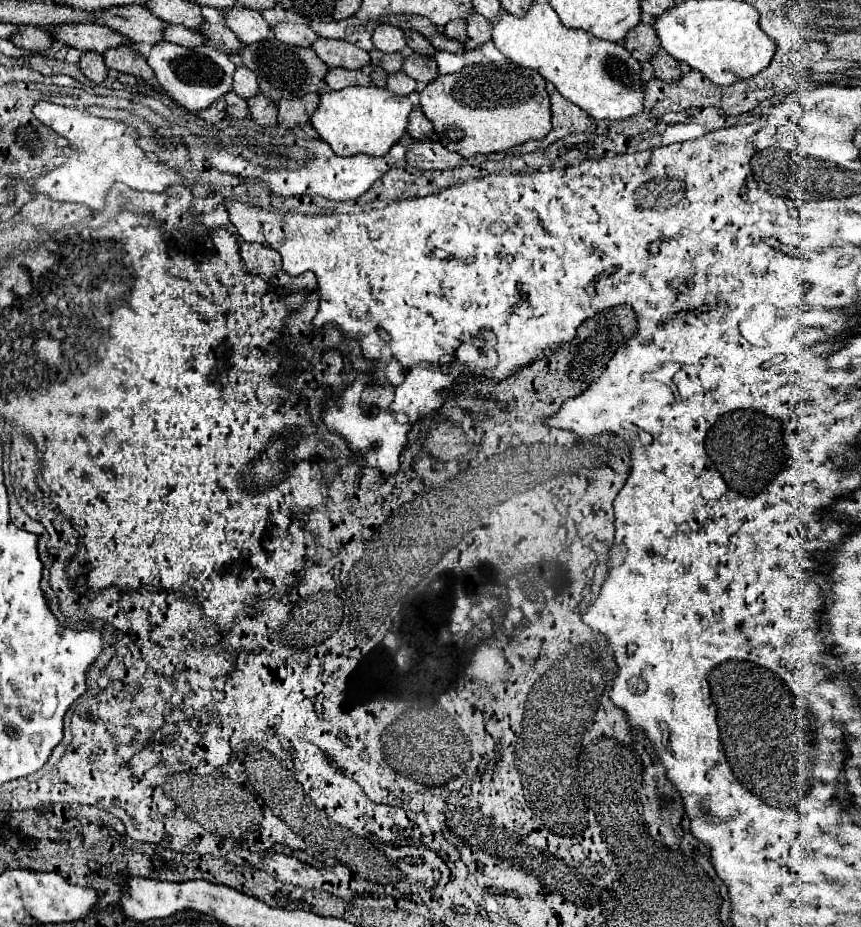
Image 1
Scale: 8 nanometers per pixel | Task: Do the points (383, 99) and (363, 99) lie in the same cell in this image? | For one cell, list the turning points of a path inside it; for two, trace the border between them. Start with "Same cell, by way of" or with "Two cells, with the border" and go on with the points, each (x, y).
Same cell, by way of (373, 98)

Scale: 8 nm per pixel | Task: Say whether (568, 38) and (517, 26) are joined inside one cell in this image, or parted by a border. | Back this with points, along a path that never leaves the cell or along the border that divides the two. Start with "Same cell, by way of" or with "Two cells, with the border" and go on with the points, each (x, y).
Same cell, by way of (539, 43)

